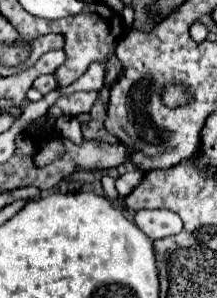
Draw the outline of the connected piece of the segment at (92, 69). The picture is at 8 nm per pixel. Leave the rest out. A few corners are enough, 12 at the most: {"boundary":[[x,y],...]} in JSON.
{"boundary":[[95,61],[63,95],[99,91],[105,83],[107,61]]}

